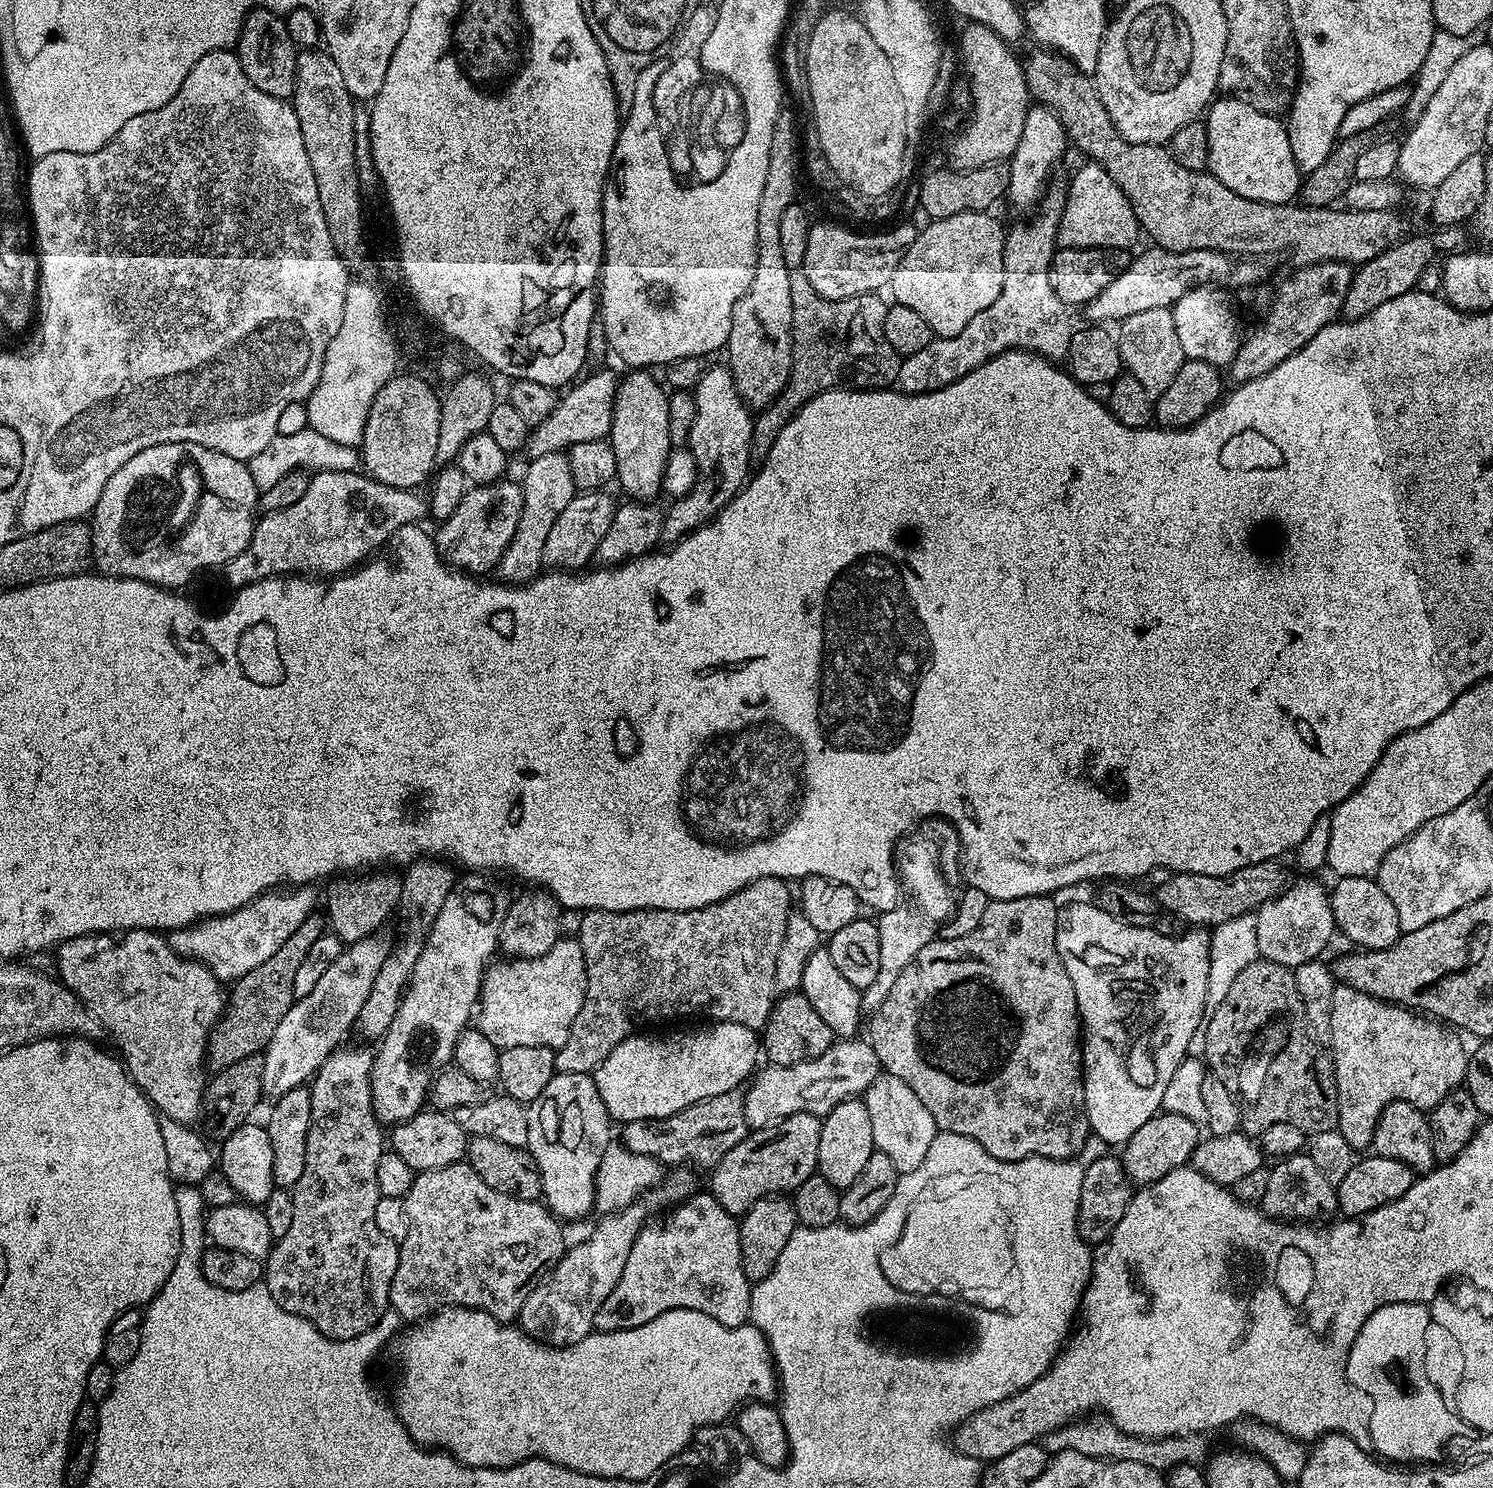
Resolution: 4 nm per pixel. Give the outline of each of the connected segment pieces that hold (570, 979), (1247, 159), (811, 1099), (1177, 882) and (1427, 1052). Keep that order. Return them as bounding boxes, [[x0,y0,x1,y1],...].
[[478,938,586,1050],[1206,94,1302,204],[743,1038,881,1130],[1154,859,1290,926],[1330,983,1468,1149]]

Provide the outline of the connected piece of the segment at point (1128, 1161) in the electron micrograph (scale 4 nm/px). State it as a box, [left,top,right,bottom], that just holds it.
[1122,1110,1202,1186]

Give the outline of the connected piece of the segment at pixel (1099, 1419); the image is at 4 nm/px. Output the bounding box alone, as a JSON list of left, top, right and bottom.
[1042,1416,1208,1472]

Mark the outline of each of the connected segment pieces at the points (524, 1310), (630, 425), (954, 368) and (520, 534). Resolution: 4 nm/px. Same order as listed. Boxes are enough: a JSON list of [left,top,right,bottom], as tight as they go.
[[518,1170,697,1348],[610,370,673,502],[896,183,1074,394],[498,452,578,584]]

